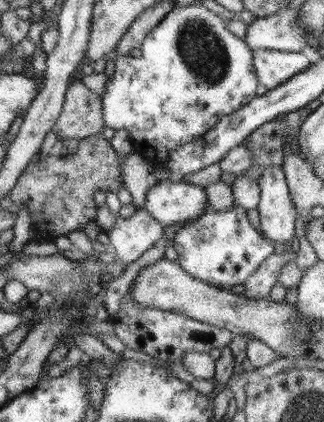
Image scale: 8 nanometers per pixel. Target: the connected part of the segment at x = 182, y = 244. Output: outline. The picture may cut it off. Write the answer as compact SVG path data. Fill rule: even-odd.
M239 205L221 212L209 211L197 220L185 224L174 236L174 245L178 254L176 262L187 273L198 280L224 290L230 290L234 285L245 283L245 280L274 253L274 244L251 226L248 211Z

